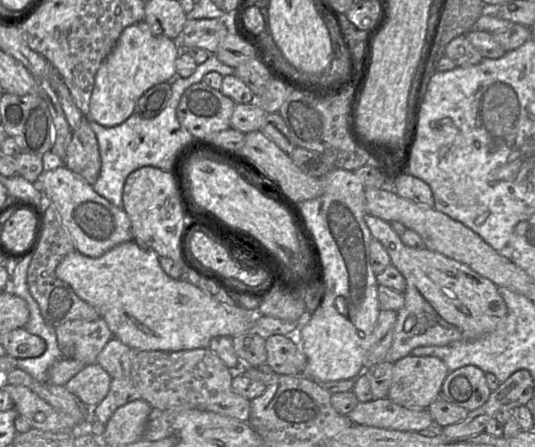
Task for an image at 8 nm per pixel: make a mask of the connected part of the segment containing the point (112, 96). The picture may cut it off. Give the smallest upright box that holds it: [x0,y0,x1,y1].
[86,21,180,127]

